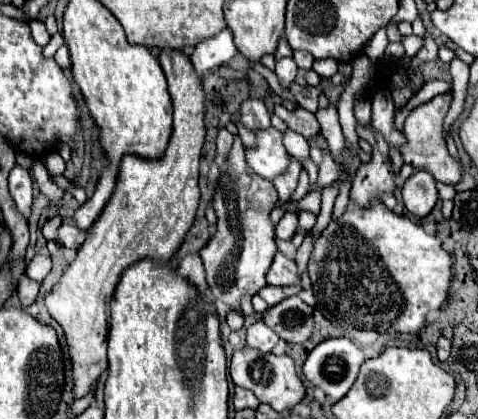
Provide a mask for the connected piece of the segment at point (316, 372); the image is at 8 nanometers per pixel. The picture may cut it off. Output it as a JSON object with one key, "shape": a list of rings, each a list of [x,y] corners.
{"shape":[[[326,339],[324,343],[320,343],[318,347],[314,347],[310,351],[302,371],[308,381],[312,381],[316,387],[320,387],[328,395],[328,399],[332,403],[336,403],[350,391],[364,361],[366,361],[366,357],[364,357],[362,349],[356,347],[350,339]]]}

